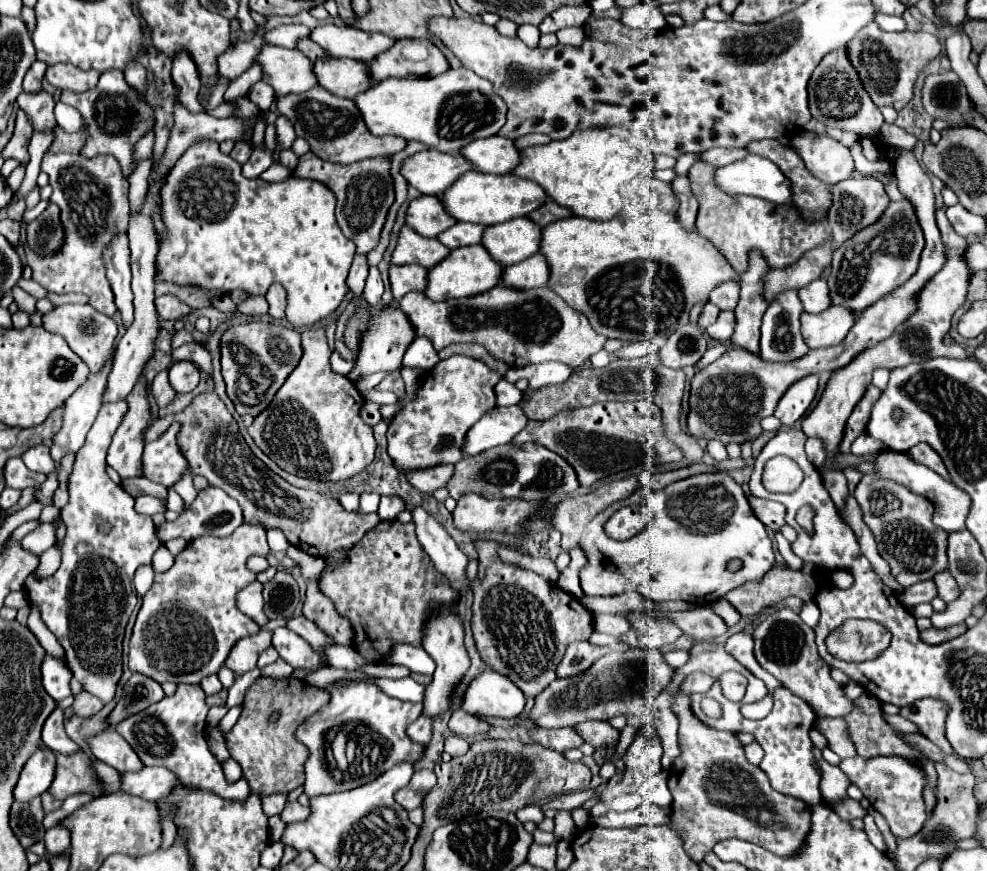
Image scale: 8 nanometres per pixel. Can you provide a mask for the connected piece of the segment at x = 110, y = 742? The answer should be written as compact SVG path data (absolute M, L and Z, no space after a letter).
M106 729L106 731L96 733L94 737L86 737L86 743L96 759L108 763L120 773L140 771L144 767L140 757L128 745L128 741L122 735L118 735L114 729Z

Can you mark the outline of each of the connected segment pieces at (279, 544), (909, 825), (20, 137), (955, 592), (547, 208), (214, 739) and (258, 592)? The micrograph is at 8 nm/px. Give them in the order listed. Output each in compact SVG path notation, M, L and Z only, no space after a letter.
M270 529L268 531L268 547L270 547L272 553L278 553L278 551L286 551L290 545L286 543L286 537L280 535L280 531Z
M874 757L874 759L844 759L840 769L848 775L848 779L862 789L864 797L872 803L872 807L886 819L894 837L910 837L916 835L926 821L926 805L924 805L924 785L926 773L916 763L902 757Z
M18 111L16 117L16 129L14 135L10 139L10 143L6 145L6 149L2 151L4 159L18 159L20 163L28 163L28 143L32 137L32 123L28 123L28 115L24 115L24 111Z
M942 571L934 577L936 585L938 585L938 597L944 599L946 603L952 603L958 599L960 595L960 587L956 583L956 579L950 575L950 571Z
M548 199L542 207L538 207L536 211L532 211L532 215L528 215L534 223L538 223L540 227L546 227L546 225L550 225L552 221L558 221L558 219L566 219L566 217L570 217L572 215L572 211L568 209L568 207L562 207L562 205L558 205L556 201L552 201L552 199Z
M216 727L208 731L208 745L210 745L212 755L214 755L220 763L224 763L224 761L228 761L228 759L230 759L228 749L226 749L226 743L224 743L224 735L222 735Z
M258 581L250 583L240 595L238 595L238 609L244 611L250 619L254 619L260 627L268 623L264 611L262 611L262 585Z

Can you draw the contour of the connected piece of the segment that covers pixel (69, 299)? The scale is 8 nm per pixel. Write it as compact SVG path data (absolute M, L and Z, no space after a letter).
M48 293L48 299L54 303L86 303L86 297L82 293L68 293L68 295Z

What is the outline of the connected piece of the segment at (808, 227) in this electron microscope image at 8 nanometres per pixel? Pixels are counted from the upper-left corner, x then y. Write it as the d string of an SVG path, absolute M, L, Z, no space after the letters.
M698 161L688 171L688 177L692 181L692 193L700 201L696 229L724 253L724 257L738 273L746 271L750 249L762 251L772 269L784 269L796 263L808 249L828 239L828 231L822 223L806 223L798 209L792 205L776 205L752 195L724 195L724 191L720 191L714 181L716 169L718 167L710 163Z

